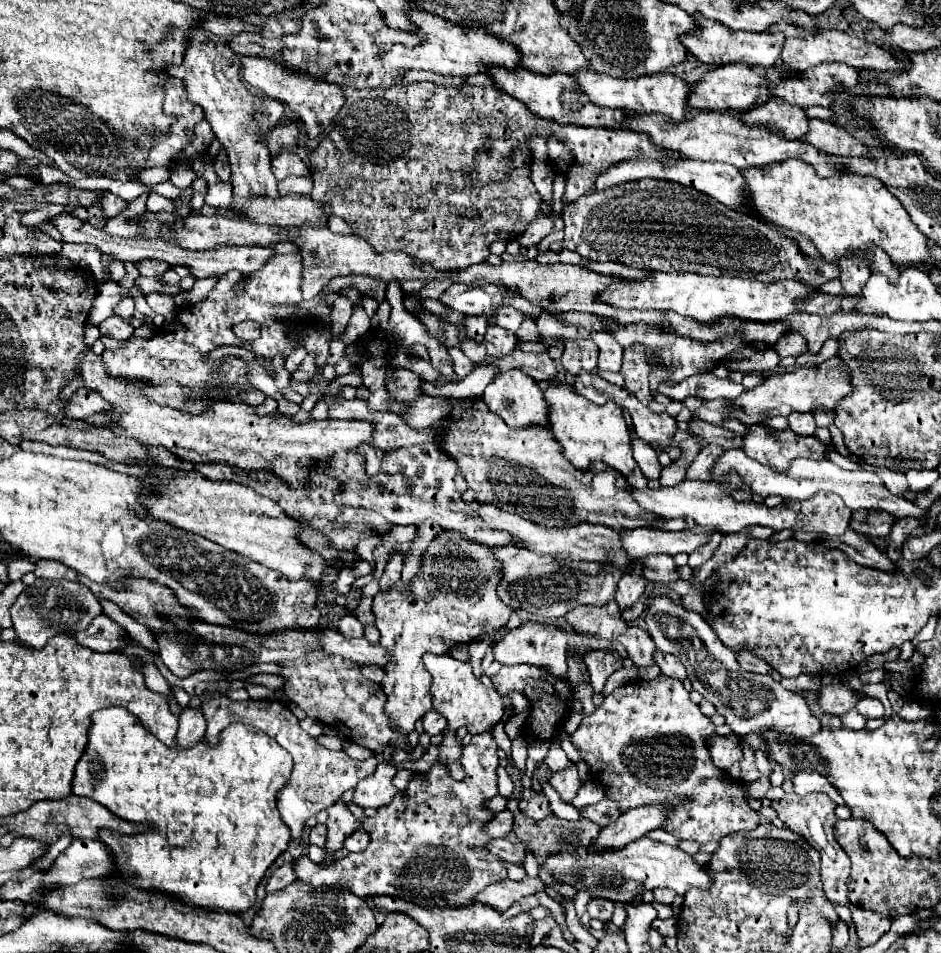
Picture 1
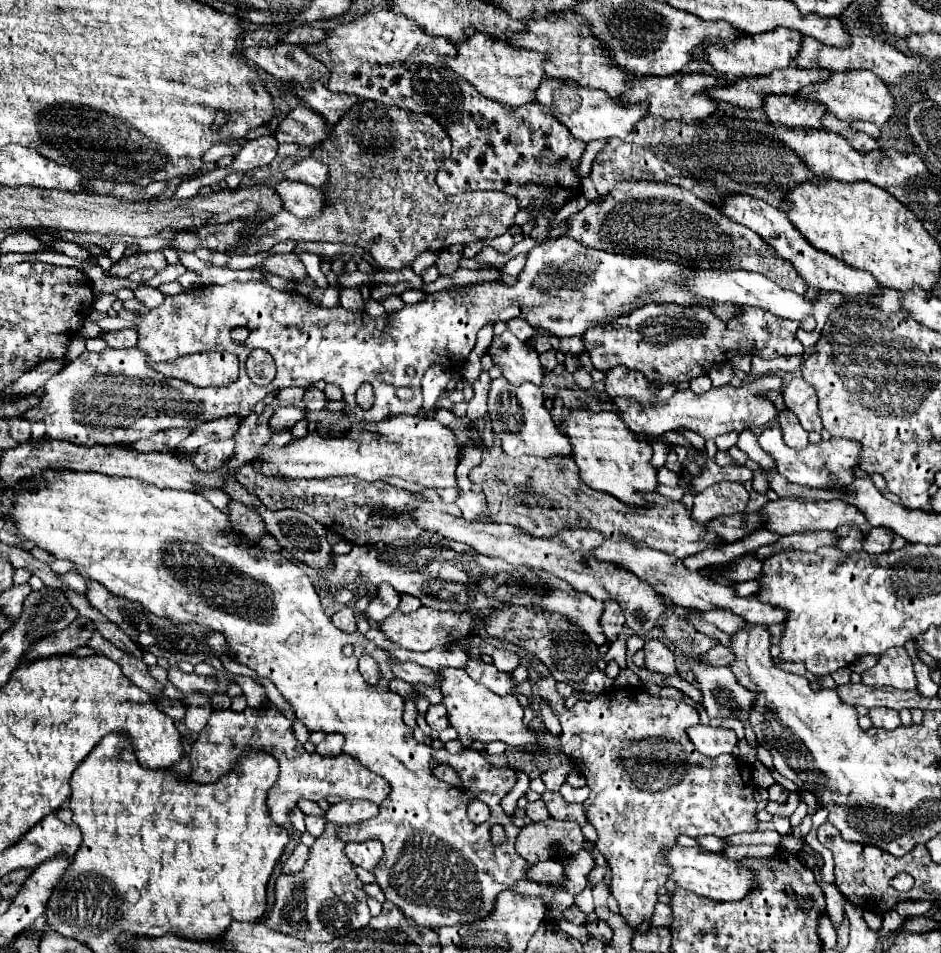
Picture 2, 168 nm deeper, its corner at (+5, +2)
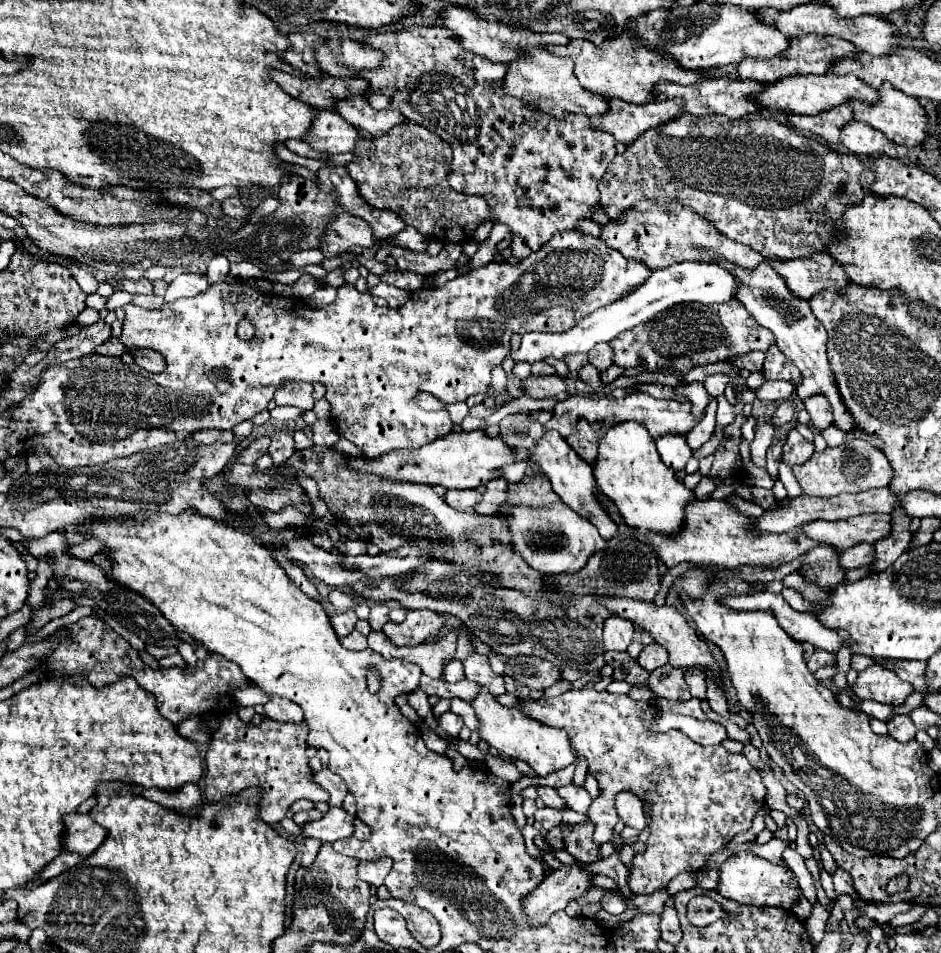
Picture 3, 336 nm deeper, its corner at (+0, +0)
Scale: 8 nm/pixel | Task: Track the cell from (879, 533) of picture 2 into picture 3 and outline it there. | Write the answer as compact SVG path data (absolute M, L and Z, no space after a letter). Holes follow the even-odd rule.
M861 543L857 547L851 547L849 551L843 551L839 557L839 565L845 571L865 567L871 561L873 561L873 545L869 545L869 543Z

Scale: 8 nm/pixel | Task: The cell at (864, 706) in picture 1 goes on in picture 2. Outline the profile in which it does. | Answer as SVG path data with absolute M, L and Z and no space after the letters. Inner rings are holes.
M872 707L868 717L872 719L872 725L874 727L880 727L880 729L896 729L900 725L900 719L898 719L898 711L892 711L892 709L880 709L880 707Z

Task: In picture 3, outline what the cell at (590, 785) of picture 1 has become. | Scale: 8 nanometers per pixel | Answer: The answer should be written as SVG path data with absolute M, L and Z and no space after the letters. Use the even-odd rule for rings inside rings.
M565 785L565 787L559 787L557 793L561 795L561 799L567 803L569 809L577 811L577 813L587 813L589 811L589 805L591 805L591 797L589 793L583 789L583 787L577 787L577 785Z

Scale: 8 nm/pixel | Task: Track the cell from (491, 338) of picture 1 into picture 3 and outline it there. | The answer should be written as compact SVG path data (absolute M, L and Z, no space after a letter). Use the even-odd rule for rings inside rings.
M529 375L525 379L525 393L529 397L537 397L537 399L553 397L557 401L565 401L571 395L569 387L557 375Z

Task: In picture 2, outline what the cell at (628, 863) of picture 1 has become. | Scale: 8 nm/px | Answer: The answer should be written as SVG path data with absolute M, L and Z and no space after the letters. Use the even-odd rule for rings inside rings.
M680 845L662 847L662 853L666 857L666 863L672 867L672 873L668 875L668 879L674 881L676 887L688 889L696 895L710 897L716 901L738 901L754 885L752 873L748 869L740 867L738 861L724 859L718 853L710 853L710 851L704 851L700 847L680 847Z

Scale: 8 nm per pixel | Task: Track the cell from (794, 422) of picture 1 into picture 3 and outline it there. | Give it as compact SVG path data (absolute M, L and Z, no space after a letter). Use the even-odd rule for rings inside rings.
M791 429L789 431L789 439L783 447L783 461L789 465L789 467L795 467L795 465L803 465L811 459L813 455L813 445L807 443L801 433L797 429Z

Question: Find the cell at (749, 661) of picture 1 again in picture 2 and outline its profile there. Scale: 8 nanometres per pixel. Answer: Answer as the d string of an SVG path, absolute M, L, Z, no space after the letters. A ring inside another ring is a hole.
M719 644L716 647L710 649L704 657L702 657L706 663L710 663L710 665L714 666L729 666L732 665L732 661L736 659L728 648L724 647L723 645Z

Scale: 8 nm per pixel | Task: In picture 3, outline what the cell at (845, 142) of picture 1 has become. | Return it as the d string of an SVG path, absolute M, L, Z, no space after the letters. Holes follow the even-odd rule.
M861 121L849 123L849 127L845 127L845 131L841 131L841 139L843 139L843 145L849 149L849 153L853 153L853 155L897 157L895 143L889 141L881 131L869 127Z

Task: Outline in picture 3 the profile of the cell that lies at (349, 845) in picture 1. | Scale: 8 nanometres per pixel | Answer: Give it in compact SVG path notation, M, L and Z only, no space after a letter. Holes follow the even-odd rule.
M377 859L377 863L359 863L359 877L361 881L373 885L373 887L379 887L383 885L383 879L387 877L387 873L391 871L391 865L389 859Z

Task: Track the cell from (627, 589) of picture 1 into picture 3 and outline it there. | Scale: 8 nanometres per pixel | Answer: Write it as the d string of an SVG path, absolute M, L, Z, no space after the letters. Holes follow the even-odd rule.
M613 615L605 621L603 627L603 649L605 651L627 651L627 645L633 641L635 627L631 621Z

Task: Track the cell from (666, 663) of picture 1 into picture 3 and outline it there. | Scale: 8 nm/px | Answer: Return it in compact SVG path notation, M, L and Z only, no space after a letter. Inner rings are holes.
M649 643L643 647L637 663L645 669L645 671L655 671L657 667L663 667L669 663L669 657L667 657L667 651L665 647L657 645L657 643Z

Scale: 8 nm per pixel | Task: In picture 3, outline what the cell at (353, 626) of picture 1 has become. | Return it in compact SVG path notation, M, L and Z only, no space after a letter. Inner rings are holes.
M349 609L349 611L345 611L345 613L339 613L339 615L333 615L333 617L331 617L333 631L335 631L339 637L349 635L349 633L355 629L355 623L357 623L357 615L355 615L353 609Z

